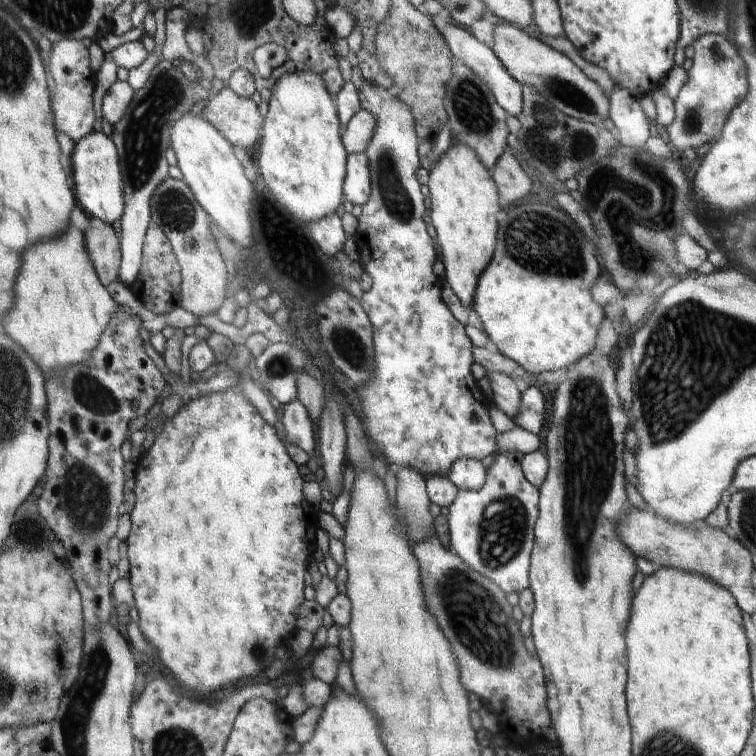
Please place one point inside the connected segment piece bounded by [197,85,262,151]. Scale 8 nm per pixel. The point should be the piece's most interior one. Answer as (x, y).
(236, 117)

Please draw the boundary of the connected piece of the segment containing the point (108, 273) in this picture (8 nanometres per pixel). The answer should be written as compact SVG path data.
M90 217L92 230L87 233L88 252L104 286L120 282L123 271L123 244L116 228L100 218Z

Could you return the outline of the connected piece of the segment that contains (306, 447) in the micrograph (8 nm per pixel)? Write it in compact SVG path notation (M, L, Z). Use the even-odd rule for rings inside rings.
M296 398L283 407L281 421L288 436L288 442L312 455L315 442L314 430L306 406Z

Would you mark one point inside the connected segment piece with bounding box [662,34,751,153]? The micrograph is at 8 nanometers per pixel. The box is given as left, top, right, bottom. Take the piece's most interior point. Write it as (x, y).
(718, 81)

